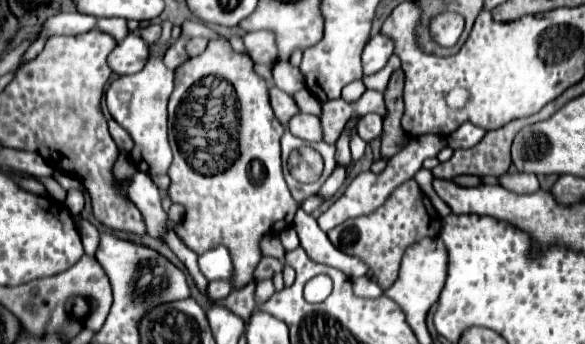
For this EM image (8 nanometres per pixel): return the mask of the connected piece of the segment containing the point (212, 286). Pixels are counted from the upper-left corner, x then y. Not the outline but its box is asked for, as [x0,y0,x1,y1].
[208,282,230,300]

